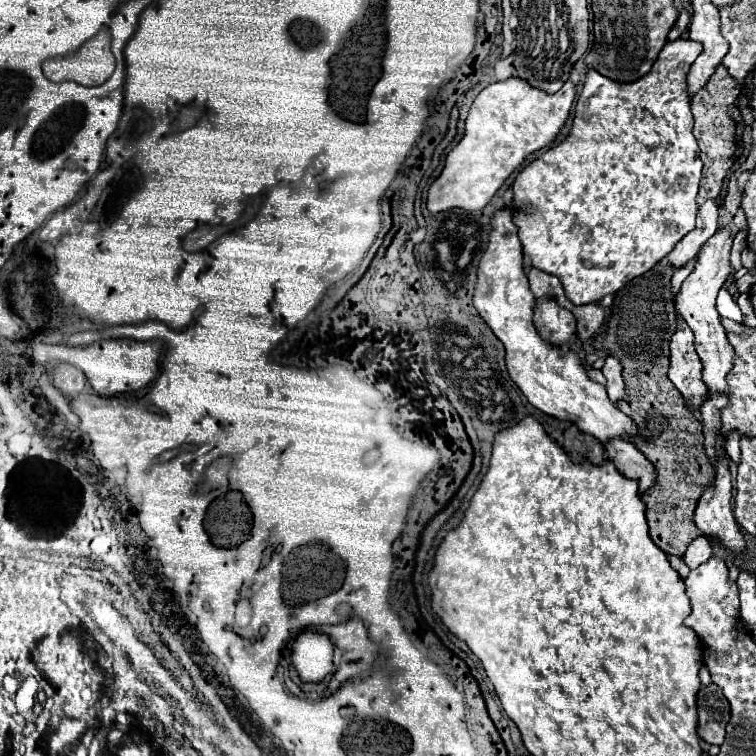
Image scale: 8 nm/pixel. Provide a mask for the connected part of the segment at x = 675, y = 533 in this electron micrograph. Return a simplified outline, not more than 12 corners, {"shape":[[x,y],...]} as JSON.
{"shape":[[658,262],[630,280],[594,346],[620,360],[658,468],[642,494],[652,540],[684,556],[714,482],[702,422],[668,382],[678,324]]}

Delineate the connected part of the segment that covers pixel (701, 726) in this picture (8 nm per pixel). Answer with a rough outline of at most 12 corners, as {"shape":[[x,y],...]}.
{"shape":[[716,684],[700,686],[698,736],[724,742],[730,704]]}

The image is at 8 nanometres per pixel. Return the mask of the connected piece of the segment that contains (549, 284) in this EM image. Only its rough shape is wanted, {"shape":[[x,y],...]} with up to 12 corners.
{"shape":[[528,264],[530,290],[536,298],[562,290],[556,276]]}

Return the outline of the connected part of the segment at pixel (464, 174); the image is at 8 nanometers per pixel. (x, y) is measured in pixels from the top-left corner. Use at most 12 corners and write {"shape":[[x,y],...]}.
{"shape":[[488,84],[428,190],[428,210],[484,208],[552,144],[576,84]]}

